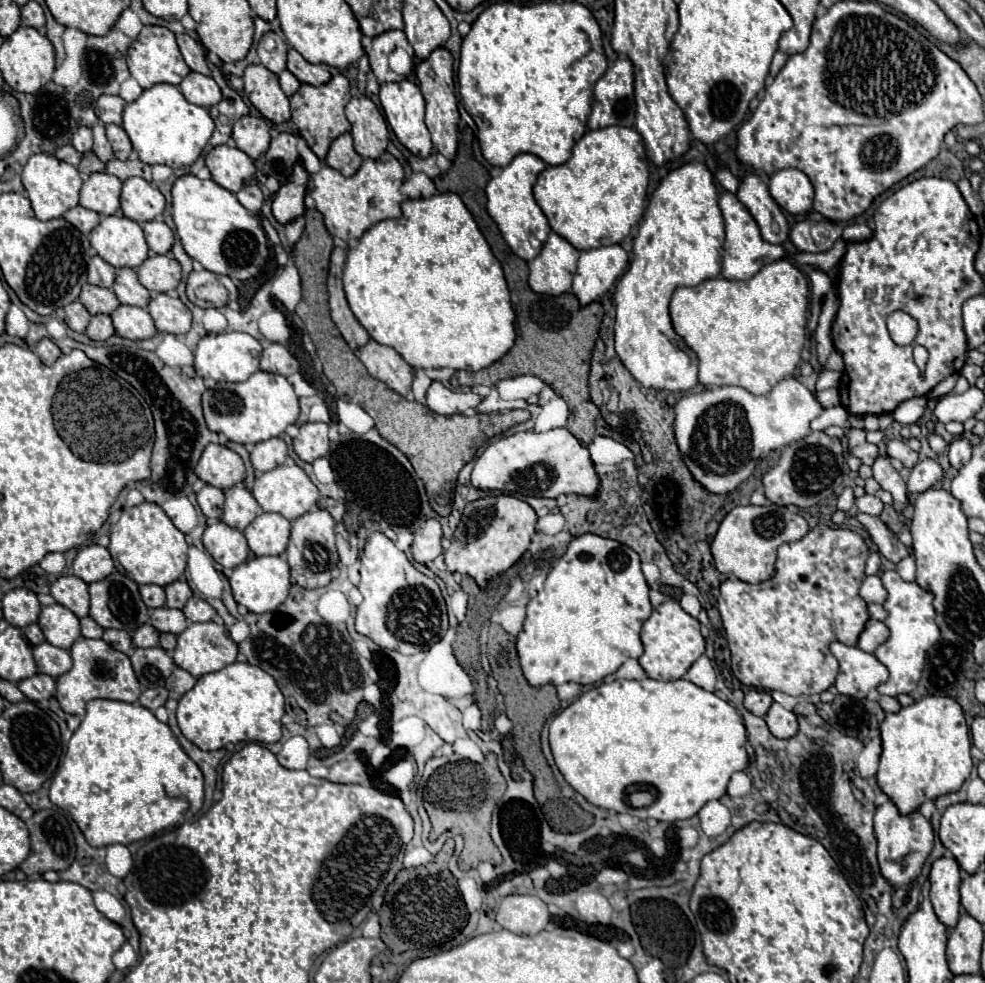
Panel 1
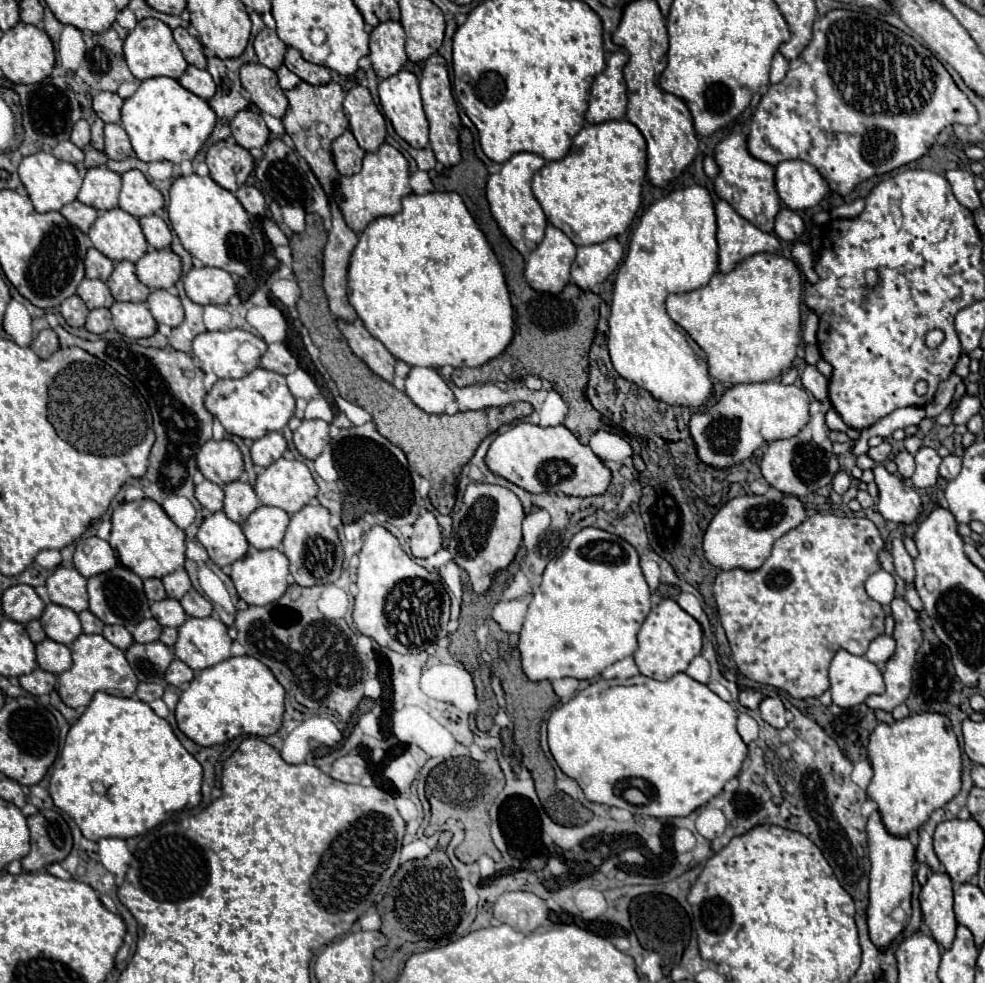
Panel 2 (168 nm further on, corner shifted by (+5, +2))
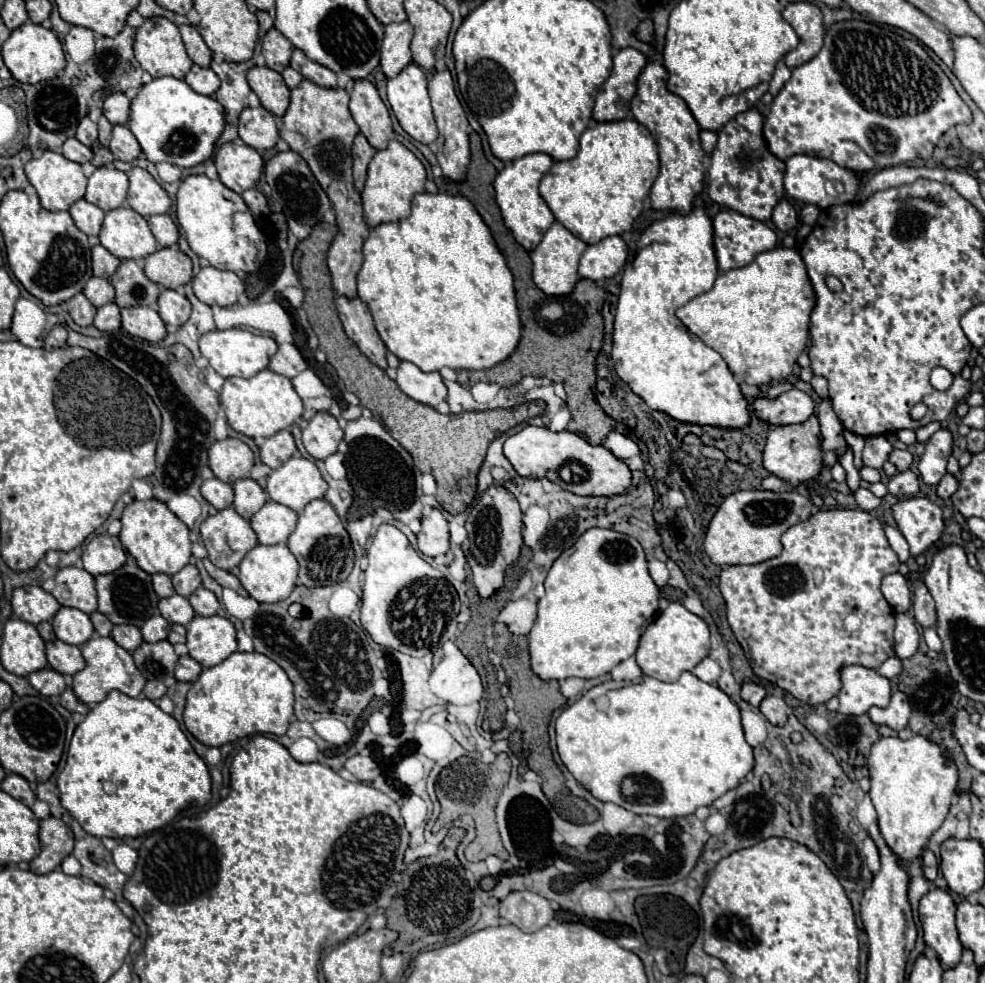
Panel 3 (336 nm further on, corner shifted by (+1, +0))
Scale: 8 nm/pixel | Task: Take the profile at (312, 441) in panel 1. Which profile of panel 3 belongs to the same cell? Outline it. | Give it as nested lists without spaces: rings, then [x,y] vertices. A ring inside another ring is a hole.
[[[325,411],[317,413],[303,429],[303,445],[313,459],[327,459],[337,451],[343,439],[343,429],[337,419]]]

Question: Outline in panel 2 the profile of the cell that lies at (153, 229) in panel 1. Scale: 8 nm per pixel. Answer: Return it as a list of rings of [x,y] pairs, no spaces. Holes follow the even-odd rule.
[[[157,215],[141,217],[139,223],[141,223],[141,229],[145,233],[145,239],[149,241],[151,247],[165,249],[165,247],[171,245],[171,231],[169,231],[167,223],[161,217],[157,217]]]

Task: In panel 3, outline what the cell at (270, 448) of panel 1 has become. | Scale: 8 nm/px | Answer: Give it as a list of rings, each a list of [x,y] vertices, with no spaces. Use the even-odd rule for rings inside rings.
[[[279,431],[273,437],[267,437],[263,445],[259,447],[259,457],[265,465],[271,469],[281,467],[291,455],[295,455],[297,447],[293,441],[293,435],[289,431]]]

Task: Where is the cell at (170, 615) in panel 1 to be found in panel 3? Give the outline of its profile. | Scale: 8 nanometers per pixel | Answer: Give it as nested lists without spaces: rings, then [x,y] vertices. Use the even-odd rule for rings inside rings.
[[[171,595],[165,599],[159,599],[159,611],[169,623],[179,623],[179,625],[189,625],[189,621],[195,617],[191,603],[181,597],[181,595]]]

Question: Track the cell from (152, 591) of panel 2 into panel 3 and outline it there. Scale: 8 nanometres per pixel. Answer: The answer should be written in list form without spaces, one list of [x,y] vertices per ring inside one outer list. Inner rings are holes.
[[[157,573],[153,575],[153,589],[157,593],[157,597],[169,597],[173,595],[173,585],[171,585],[171,577],[165,573]]]

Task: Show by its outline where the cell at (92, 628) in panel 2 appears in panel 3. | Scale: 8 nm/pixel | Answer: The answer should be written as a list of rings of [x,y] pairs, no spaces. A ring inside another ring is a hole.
[[[95,611],[95,613],[91,613],[89,617],[91,617],[91,621],[93,621],[93,627],[95,627],[95,633],[97,633],[97,635],[101,635],[101,637],[111,635],[113,623],[109,623],[109,619],[107,619],[105,615],[101,615],[101,613]]]

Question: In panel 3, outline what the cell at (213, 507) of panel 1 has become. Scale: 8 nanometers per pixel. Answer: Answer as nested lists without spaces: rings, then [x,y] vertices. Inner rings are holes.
[[[215,477],[201,485],[201,495],[215,509],[227,509],[233,503],[233,489],[231,489],[231,485],[223,483],[223,481],[215,479]]]

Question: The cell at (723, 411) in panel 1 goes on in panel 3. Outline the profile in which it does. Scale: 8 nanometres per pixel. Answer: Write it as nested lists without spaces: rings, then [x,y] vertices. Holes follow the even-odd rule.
[[[791,389],[775,399],[771,397],[759,399],[755,411],[761,421],[765,421],[771,427],[777,427],[777,423],[789,423],[789,425],[805,423],[805,419],[813,415],[815,405],[807,393],[799,389]]]

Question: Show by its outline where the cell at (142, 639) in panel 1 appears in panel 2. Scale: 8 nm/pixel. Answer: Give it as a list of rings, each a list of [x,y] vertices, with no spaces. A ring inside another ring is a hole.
[[[145,619],[137,625],[133,639],[137,643],[151,643],[151,641],[157,641],[159,635],[161,635],[161,625],[155,619]]]

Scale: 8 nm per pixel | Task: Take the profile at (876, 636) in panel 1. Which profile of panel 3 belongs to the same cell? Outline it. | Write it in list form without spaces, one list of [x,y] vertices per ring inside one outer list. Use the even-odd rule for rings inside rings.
[[[891,655],[891,657],[889,657],[885,663],[881,663],[881,667],[877,669],[877,673],[883,675],[883,677],[887,677],[887,679],[895,677],[899,671],[901,671],[901,661],[899,661],[897,655]]]

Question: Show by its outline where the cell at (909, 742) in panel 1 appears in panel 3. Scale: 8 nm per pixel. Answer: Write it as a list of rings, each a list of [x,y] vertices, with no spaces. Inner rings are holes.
[[[913,735],[905,741],[881,737],[871,747],[867,767],[871,777],[869,797],[879,815],[881,835],[901,863],[907,865],[921,855],[931,833],[941,827],[957,791],[957,765],[943,747],[929,743],[925,735]]]

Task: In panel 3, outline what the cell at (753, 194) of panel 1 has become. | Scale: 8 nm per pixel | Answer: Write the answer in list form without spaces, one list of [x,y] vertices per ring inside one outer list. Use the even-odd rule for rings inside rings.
[[[755,109],[739,113],[729,123],[725,123],[725,127],[717,133],[719,141],[711,155],[711,165],[707,171],[707,191],[709,197],[723,207],[735,209],[741,215],[747,215],[757,221],[769,221],[775,205],[785,197],[785,163],[767,151],[767,143],[763,139],[761,129],[763,117]]]

